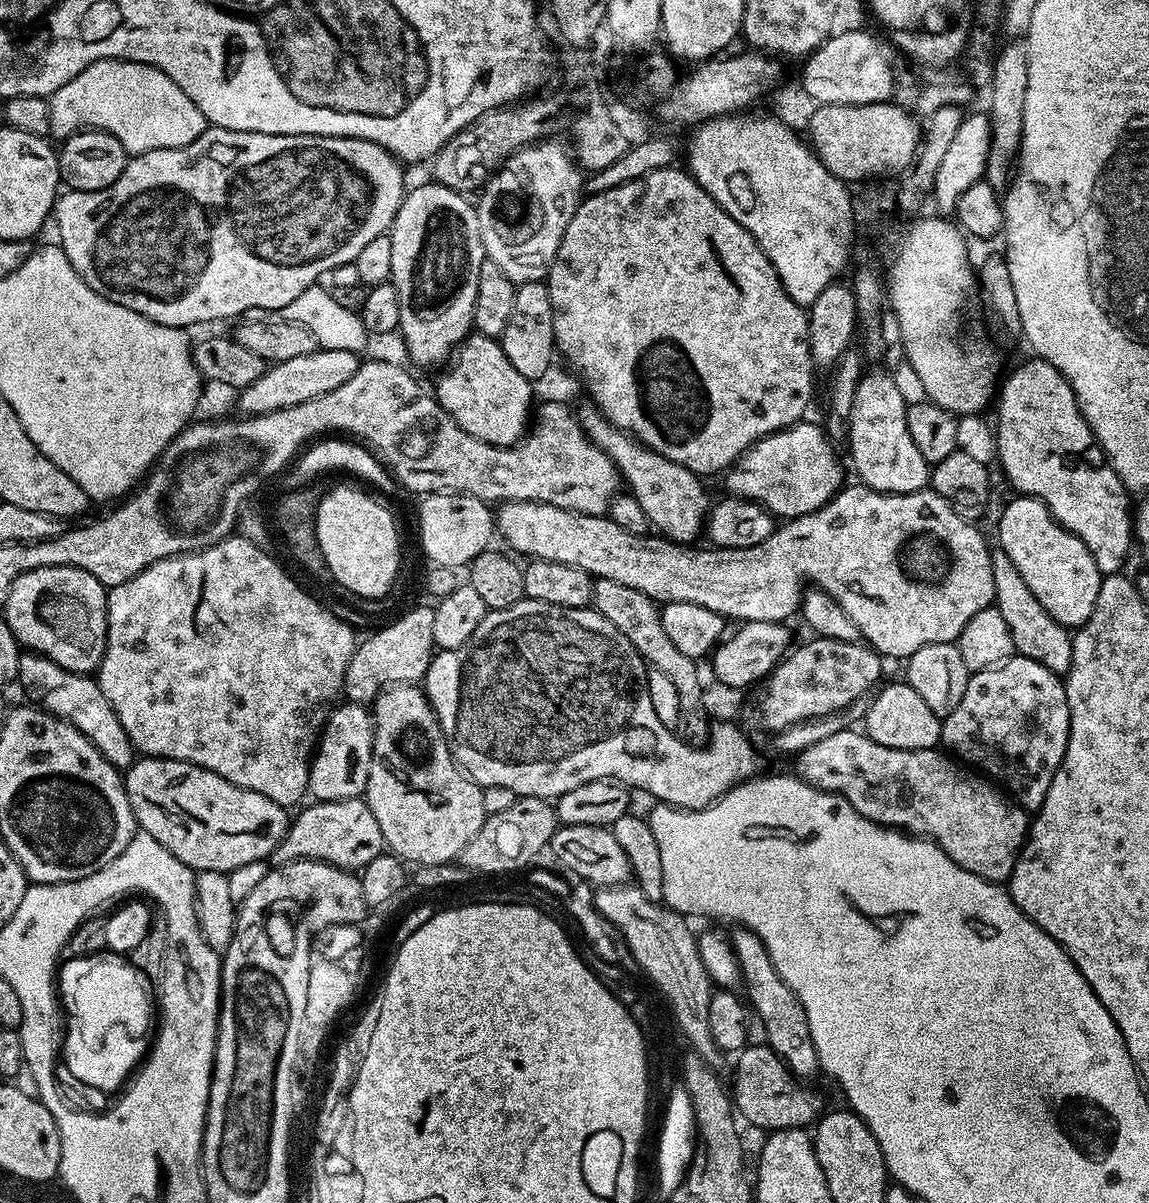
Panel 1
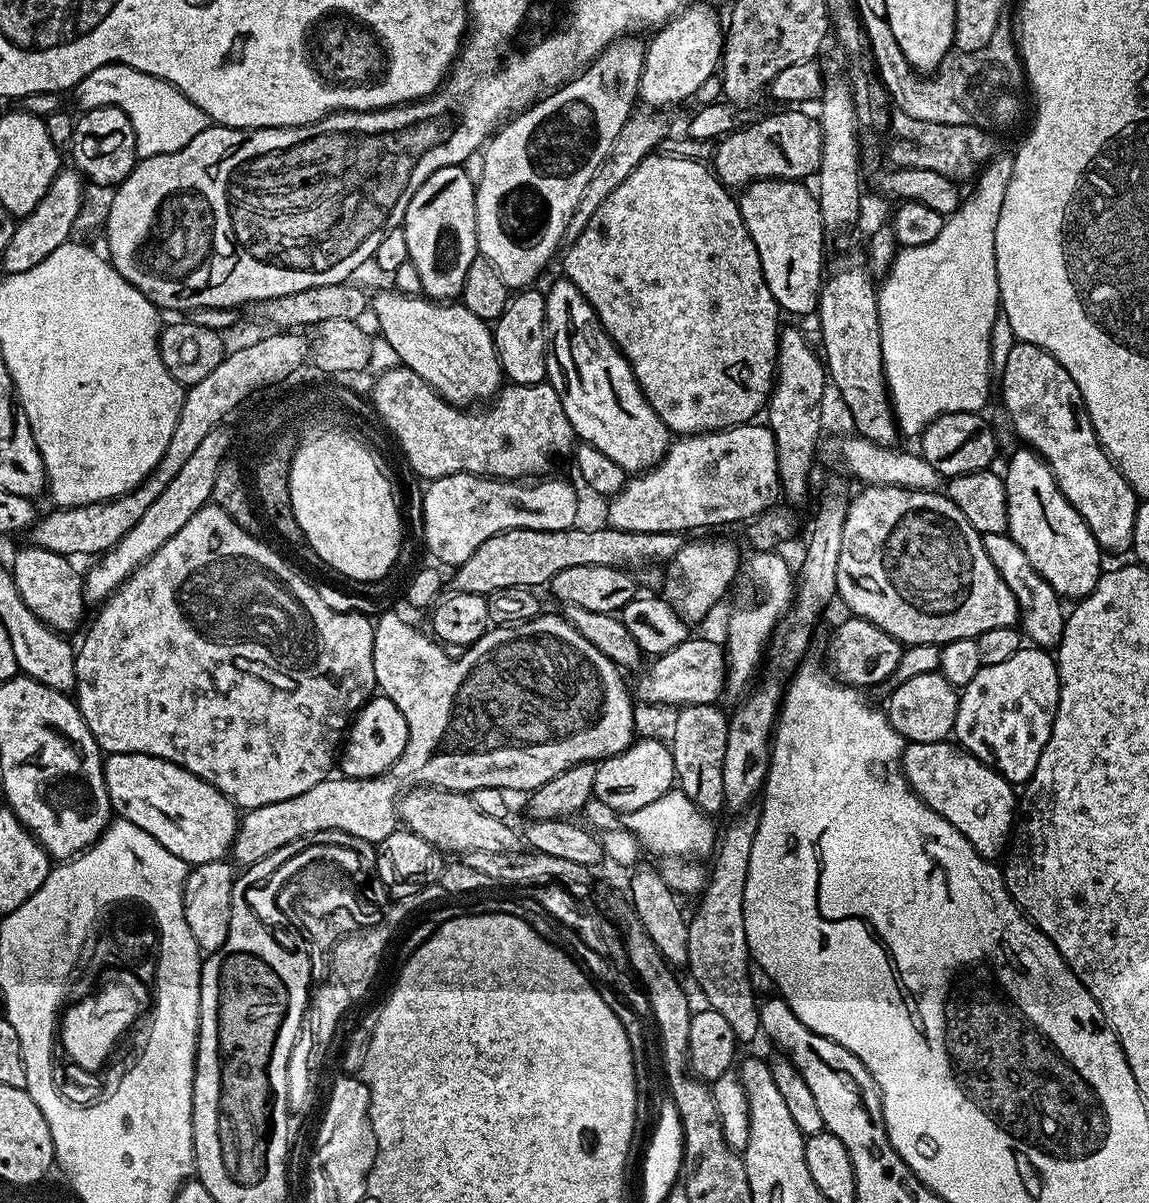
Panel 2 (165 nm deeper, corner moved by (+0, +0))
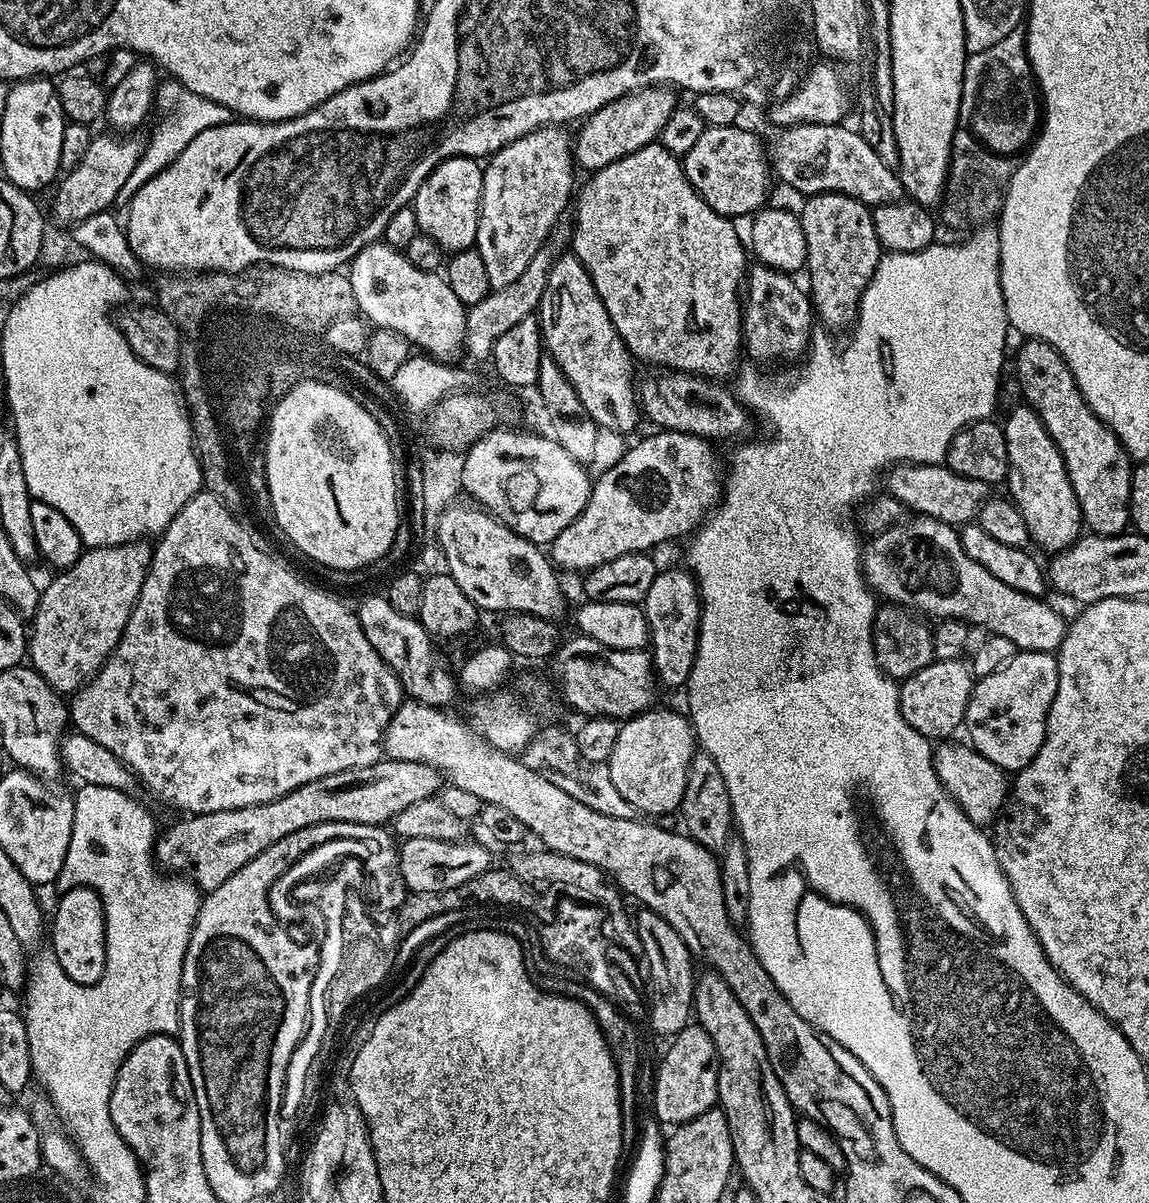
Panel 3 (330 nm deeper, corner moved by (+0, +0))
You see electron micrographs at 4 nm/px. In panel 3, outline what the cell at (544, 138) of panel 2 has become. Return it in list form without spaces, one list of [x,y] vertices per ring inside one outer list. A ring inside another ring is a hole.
[[[549,126],[528,132],[493,152],[483,165],[484,185],[474,247],[486,262],[492,289],[509,286],[522,274],[562,220],[563,212],[567,208],[569,211],[574,196],[574,140],[564,131],[563,127]]]

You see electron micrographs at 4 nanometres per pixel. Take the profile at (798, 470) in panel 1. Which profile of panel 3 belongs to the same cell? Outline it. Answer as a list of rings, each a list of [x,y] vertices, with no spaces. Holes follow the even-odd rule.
[[[656,430],[653,436],[637,442],[620,456],[617,464],[612,464],[599,477],[595,477],[592,493],[582,510],[582,514],[550,545],[550,559],[557,569],[569,568],[572,572],[587,574],[593,568],[602,566],[627,552],[648,552],[655,544],[667,540],[687,537],[708,519],[710,513],[722,499],[722,468],[720,456],[713,445],[701,436],[689,433]]]

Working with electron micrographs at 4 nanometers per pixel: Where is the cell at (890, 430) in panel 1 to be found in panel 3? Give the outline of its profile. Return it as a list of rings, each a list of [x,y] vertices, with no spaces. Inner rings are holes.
[[[819,192],[803,202],[804,209],[799,209],[798,215],[802,234],[806,234],[806,288],[815,315],[825,329],[851,329],[860,312],[862,294],[882,255],[878,234],[874,234],[872,208],[841,192]]]

